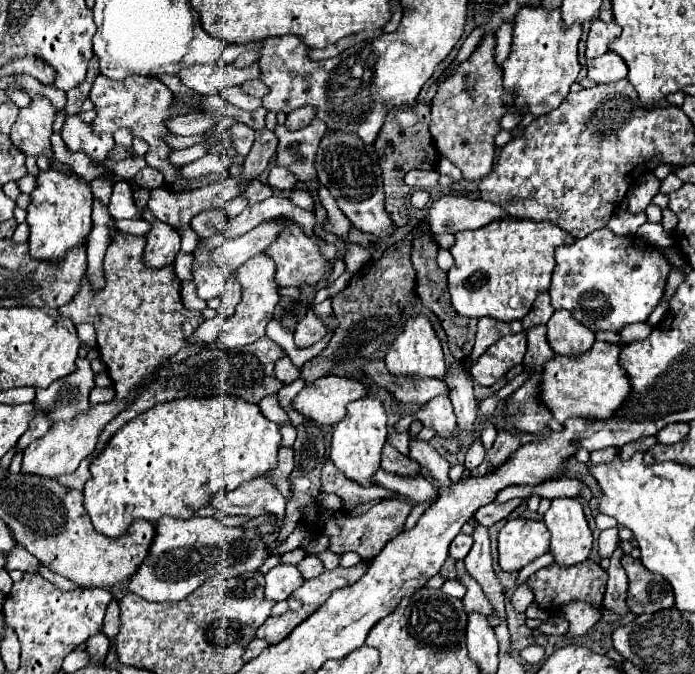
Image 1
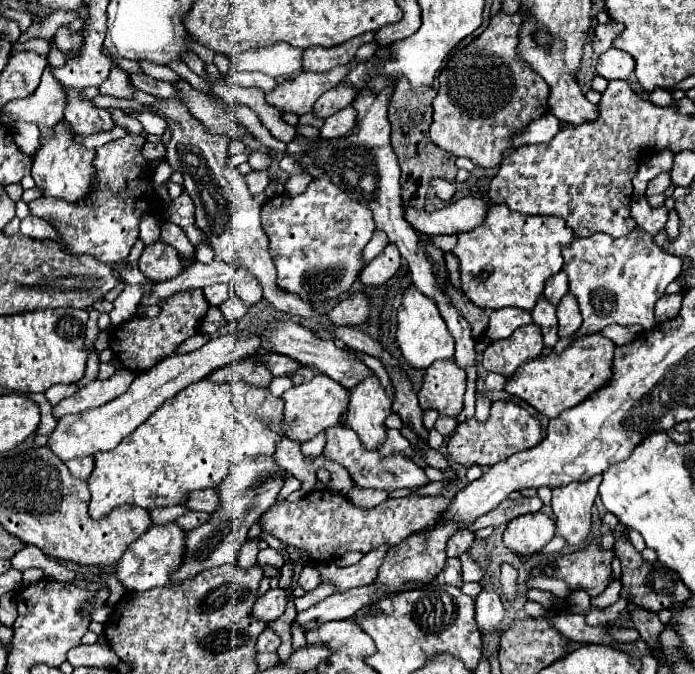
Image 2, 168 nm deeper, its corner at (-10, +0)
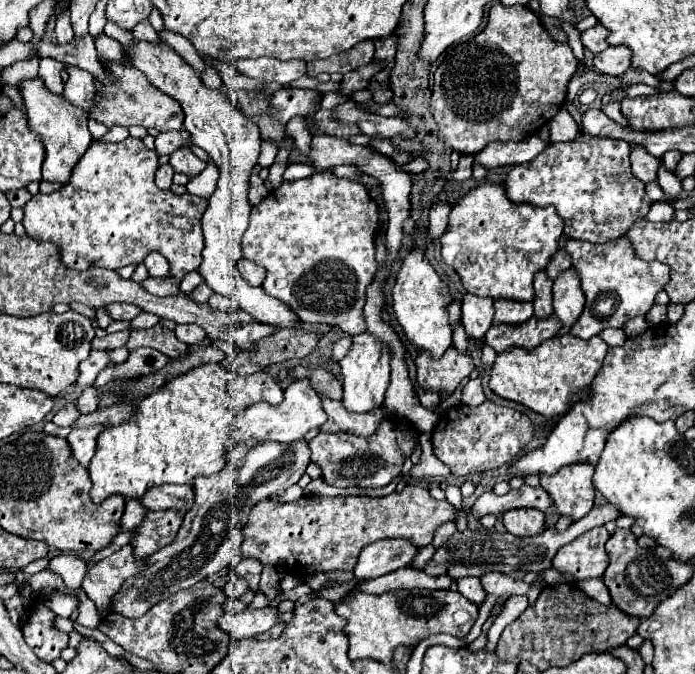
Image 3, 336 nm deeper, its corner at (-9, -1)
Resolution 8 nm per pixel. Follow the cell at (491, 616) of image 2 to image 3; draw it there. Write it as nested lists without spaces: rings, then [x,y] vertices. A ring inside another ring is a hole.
[[[484,573],[480,581],[484,591],[494,595],[526,595],[531,588],[531,584],[516,581],[504,573]]]

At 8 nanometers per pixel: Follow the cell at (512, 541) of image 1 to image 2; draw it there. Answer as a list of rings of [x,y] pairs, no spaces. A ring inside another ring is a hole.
[[[543,512],[537,514],[525,514],[519,518],[513,518],[505,532],[503,532],[503,544],[517,556],[537,554],[541,548],[553,538],[555,534],[555,522],[545,516]]]

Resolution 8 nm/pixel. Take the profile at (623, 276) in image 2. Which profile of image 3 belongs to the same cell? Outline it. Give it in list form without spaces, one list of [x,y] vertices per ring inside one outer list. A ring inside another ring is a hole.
[[[628,237],[610,241],[606,245],[594,245],[586,241],[570,239],[566,251],[572,257],[572,265],[582,279],[586,295],[586,307],[570,333],[580,339],[590,339],[606,327],[624,327],[624,323],[636,315],[646,315],[654,305],[654,297],[670,281],[670,267],[658,261],[644,261],[634,255]]]

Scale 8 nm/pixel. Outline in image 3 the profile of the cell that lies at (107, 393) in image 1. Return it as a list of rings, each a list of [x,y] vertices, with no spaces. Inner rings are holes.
[[[70,403],[70,405],[66,405],[64,409],[60,409],[60,411],[54,415],[52,421],[54,421],[56,425],[72,425],[78,417],[80,417],[80,413],[76,411],[74,403]]]

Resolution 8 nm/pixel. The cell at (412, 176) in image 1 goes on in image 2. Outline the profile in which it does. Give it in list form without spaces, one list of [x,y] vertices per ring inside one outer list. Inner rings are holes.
[[[431,180],[431,184],[429,184],[435,192],[437,192],[437,196],[441,198],[441,200],[451,200],[453,198],[453,194],[455,194],[455,182],[451,182],[451,180]]]

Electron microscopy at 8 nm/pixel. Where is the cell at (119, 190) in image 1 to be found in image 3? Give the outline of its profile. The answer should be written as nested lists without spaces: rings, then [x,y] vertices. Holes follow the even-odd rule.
[[[150,253],[146,259],[144,259],[144,265],[150,273],[150,277],[160,277],[160,279],[166,279],[170,277],[170,267],[168,267],[168,261],[160,255],[160,253]]]

